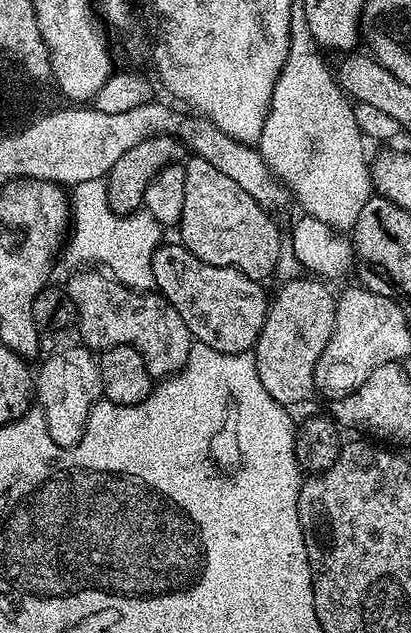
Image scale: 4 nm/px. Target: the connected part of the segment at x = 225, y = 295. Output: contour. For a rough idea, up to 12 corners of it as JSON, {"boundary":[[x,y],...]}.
{"boundary":[[160,243],[159,296],[192,338],[246,353],[269,293],[249,275]]}

